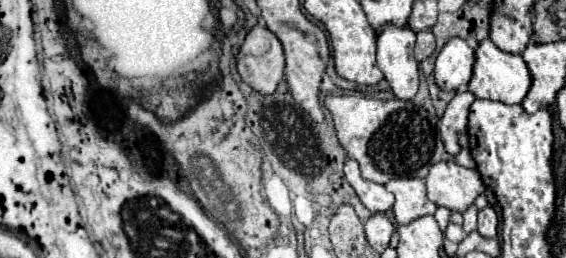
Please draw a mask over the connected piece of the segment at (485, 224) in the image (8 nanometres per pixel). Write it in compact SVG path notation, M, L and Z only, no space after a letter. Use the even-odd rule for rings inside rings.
M492 205L478 211L478 233L482 237L496 237L498 235L498 217Z

